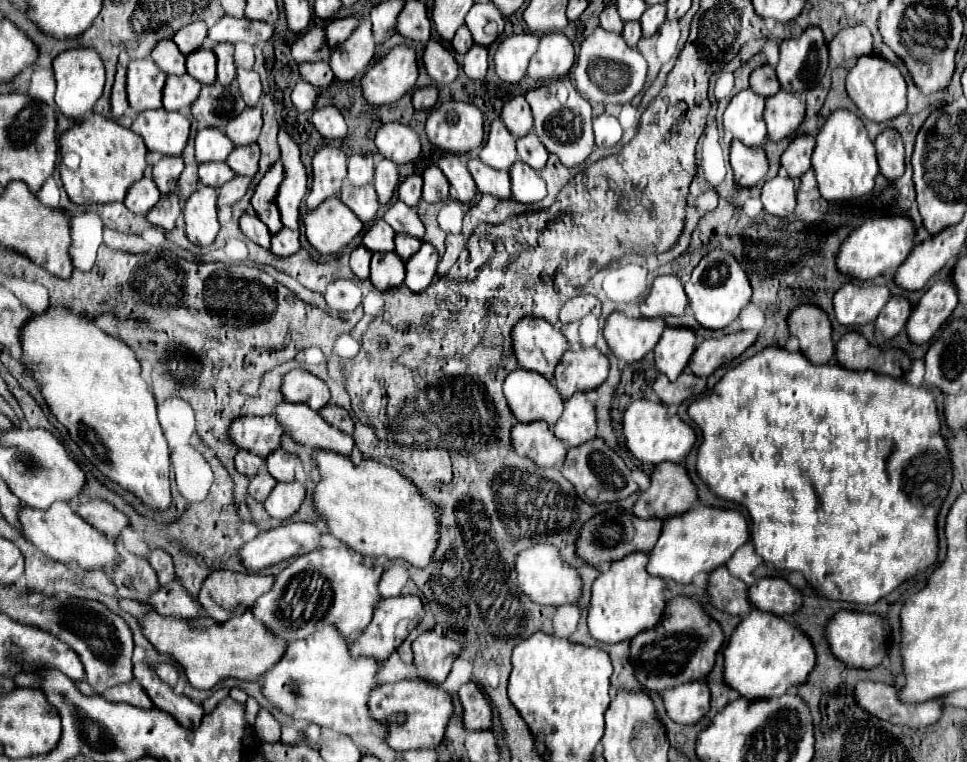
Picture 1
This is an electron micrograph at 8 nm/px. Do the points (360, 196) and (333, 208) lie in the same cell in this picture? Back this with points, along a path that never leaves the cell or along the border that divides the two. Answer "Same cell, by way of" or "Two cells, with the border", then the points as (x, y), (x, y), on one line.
Two cells, with the border (339, 196), (340, 199), (358, 216), (358, 219), (360, 219), (360, 221), (362, 221), (362, 223), (365, 226)

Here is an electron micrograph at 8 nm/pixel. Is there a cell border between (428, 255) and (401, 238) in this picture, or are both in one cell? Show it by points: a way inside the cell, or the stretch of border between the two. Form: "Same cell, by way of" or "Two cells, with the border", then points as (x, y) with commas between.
Two cells, with the border (405, 262), (412, 255), (414, 255), (414, 253), (417, 253), (420, 250), (421, 242)

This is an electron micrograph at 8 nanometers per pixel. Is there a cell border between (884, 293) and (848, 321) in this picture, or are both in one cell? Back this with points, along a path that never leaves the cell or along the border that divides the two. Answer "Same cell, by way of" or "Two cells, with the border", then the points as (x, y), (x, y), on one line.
Same cell, by way of (855, 306)

